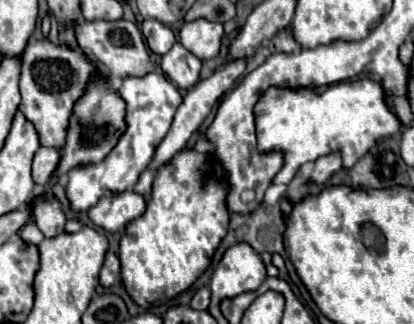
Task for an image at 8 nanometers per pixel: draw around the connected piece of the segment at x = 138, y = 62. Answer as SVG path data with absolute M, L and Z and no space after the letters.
M80 18L76 22L76 42L84 52L90 52L114 80L122 80L126 76L144 76L146 72L154 70L148 58L148 48L144 48L142 32L134 22L128 20L92 20Z

